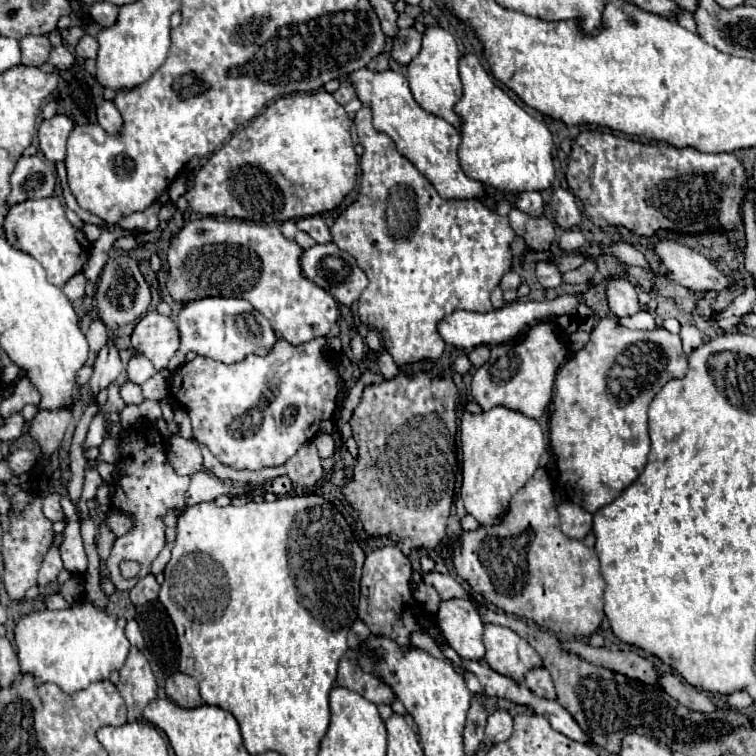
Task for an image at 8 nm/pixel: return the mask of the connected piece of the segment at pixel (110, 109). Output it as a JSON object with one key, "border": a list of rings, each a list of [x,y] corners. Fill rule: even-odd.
{"border":[[[102,101],[96,109],[96,119],[100,123],[102,129],[106,129],[108,133],[118,133],[122,127],[122,117],[118,113],[118,109],[114,107],[112,101]]]}

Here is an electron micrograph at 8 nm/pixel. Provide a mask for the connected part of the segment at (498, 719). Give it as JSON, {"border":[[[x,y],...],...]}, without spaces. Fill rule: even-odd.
{"border":[[[494,711],[488,717],[488,725],[486,725],[486,737],[484,737],[485,745],[496,745],[506,741],[512,735],[512,717],[508,711]]]}

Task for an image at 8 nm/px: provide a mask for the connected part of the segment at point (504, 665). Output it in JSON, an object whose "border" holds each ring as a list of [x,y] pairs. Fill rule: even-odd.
{"border":[[[486,623],[482,643],[486,647],[484,661],[500,675],[518,683],[524,681],[524,675],[530,669],[542,665],[538,653],[528,645],[528,641],[508,627]]]}

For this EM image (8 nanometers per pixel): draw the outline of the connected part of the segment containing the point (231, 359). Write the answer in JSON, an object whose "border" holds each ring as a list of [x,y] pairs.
{"border":[[[204,297],[186,301],[178,313],[178,329],[182,335],[182,345],[178,355],[172,359],[172,367],[176,369],[178,357],[194,351],[198,355],[210,357],[222,363],[236,363],[242,361],[248,353],[264,355],[276,343],[276,333],[270,321],[258,313],[246,299],[234,297]]]}

